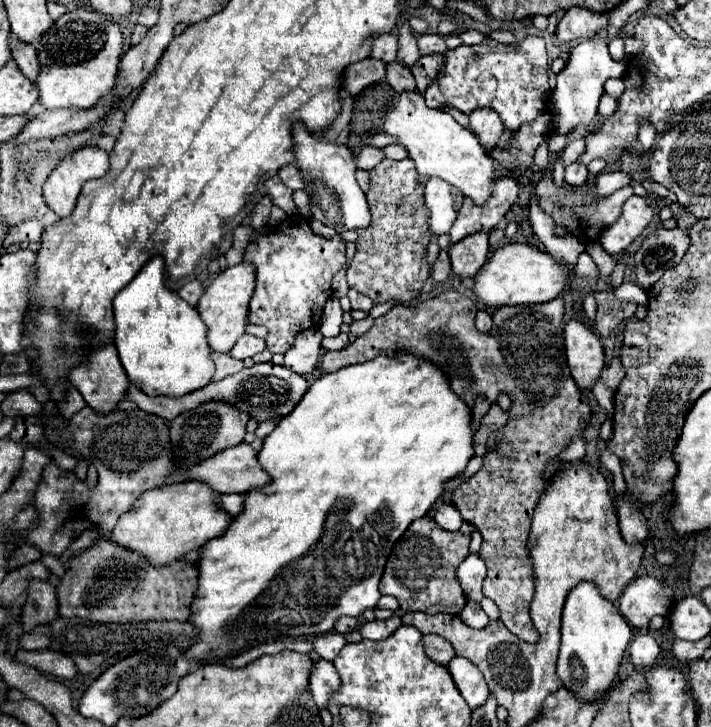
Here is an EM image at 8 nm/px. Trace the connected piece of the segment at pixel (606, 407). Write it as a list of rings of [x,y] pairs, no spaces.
[[[598,380],[598,382],[594,384],[594,388],[592,388],[592,394],[594,394],[594,398],[598,400],[600,408],[604,410],[604,414],[606,414],[608,418],[612,418],[612,414],[614,414],[614,402],[612,402],[612,396],[614,396],[614,392],[612,392],[608,386],[604,386],[602,380]]]

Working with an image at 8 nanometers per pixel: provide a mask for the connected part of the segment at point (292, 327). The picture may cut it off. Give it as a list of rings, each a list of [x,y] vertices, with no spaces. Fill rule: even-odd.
[[[288,216],[276,232],[250,242],[246,262],[256,266],[256,290],[250,302],[248,322],[268,328],[266,348],[272,354],[286,354],[298,332],[316,328],[326,300],[332,296],[332,278],[344,266],[346,242],[336,234],[322,238],[312,232],[304,216]]]

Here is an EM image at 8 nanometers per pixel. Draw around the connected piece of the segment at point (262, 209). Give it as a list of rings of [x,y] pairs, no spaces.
[[[264,196],[260,200],[260,204],[256,204],[252,216],[250,216],[250,226],[260,230],[268,224],[268,218],[270,218],[270,208],[272,208],[272,198],[270,196]]]

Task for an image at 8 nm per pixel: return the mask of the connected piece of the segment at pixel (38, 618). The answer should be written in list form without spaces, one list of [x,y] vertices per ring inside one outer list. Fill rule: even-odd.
[[[32,580],[28,588],[28,600],[22,610],[22,628],[24,632],[32,632],[38,624],[48,624],[58,618],[58,598],[54,586],[48,582]]]

